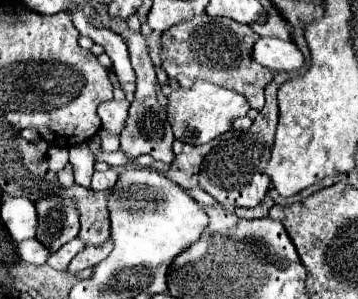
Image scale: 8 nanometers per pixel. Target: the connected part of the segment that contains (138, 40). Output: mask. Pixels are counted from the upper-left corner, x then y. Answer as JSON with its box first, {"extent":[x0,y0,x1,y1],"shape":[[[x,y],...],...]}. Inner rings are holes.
{"extent":[98,16,174,165],"shape":[[[98,16],[98,25],[104,25],[108,29],[121,35],[128,46],[129,56],[132,59],[132,67],[136,71],[136,91],[134,91],[134,101],[130,105],[130,113],[128,113],[128,121],[126,127],[120,135],[120,147],[122,151],[130,157],[136,159],[142,153],[152,155],[156,161],[170,165],[174,161],[174,151],[172,151],[172,143],[174,143],[174,133],[172,127],[166,119],[166,111],[158,105],[156,101],[156,73],[154,73],[154,65],[150,61],[150,55],[146,51],[146,37],[142,33],[134,33],[127,24],[127,21],[117,18]]]}

